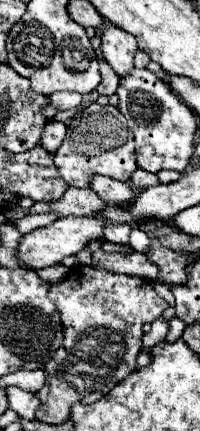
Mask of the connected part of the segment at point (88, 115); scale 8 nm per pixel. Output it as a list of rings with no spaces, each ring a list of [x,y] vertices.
[[[92,102],[90,106],[86,106],[68,124],[68,134],[64,138],[64,144],[54,154],[54,164],[60,176],[70,186],[78,188],[88,186],[88,178],[92,174],[104,174],[128,182],[132,172],[136,170],[136,156],[134,156],[134,136],[124,120],[124,114],[112,104],[100,106]]]

